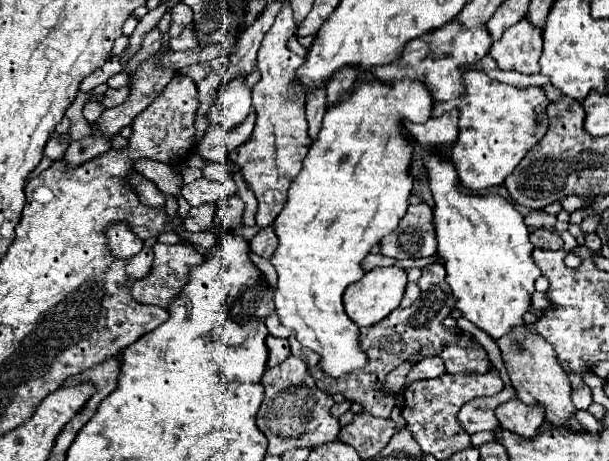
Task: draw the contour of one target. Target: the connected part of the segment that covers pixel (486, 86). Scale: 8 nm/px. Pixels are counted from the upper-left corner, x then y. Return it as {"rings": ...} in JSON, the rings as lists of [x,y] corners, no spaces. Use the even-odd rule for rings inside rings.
{"rings":[[[481,69],[463,75],[465,97],[439,105],[435,111],[459,107],[459,137],[451,151],[451,159],[459,173],[459,181],[467,189],[485,189],[501,185],[517,167],[525,153],[547,133],[547,105],[551,101],[540,87],[517,88],[489,79]]]}

